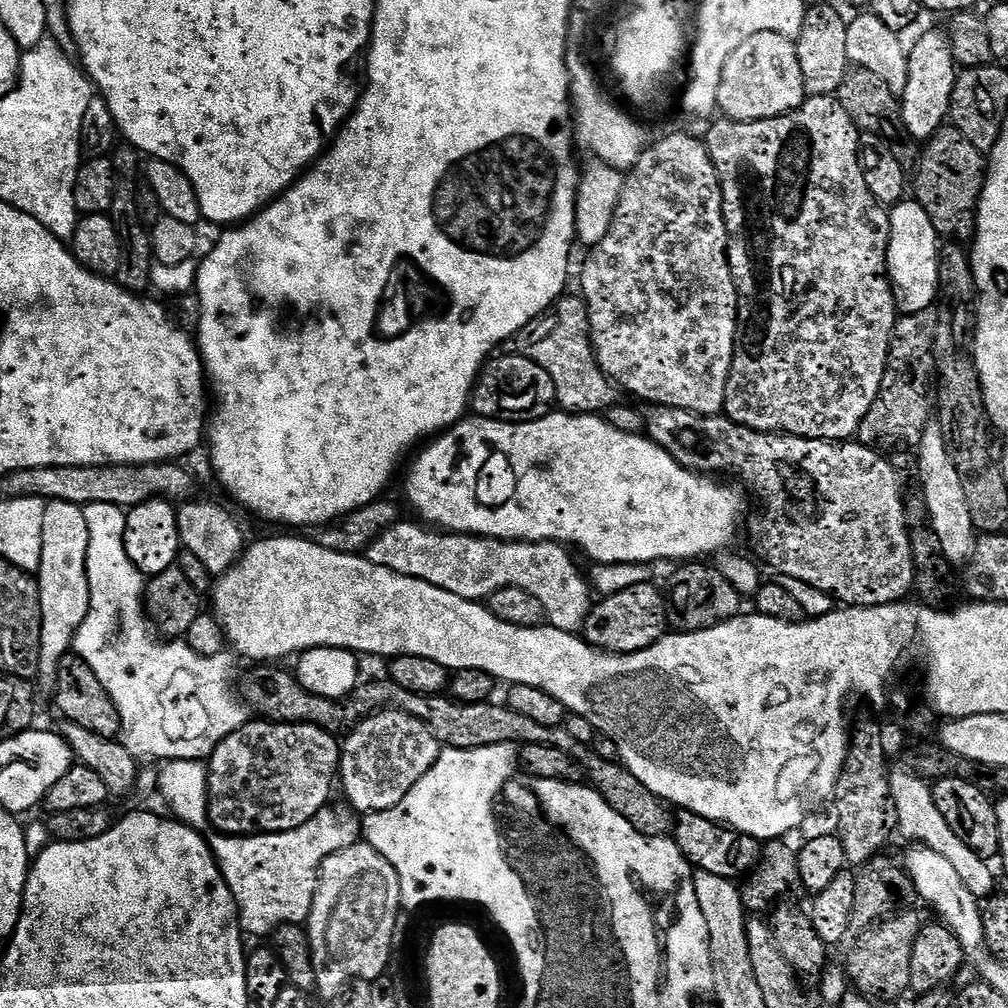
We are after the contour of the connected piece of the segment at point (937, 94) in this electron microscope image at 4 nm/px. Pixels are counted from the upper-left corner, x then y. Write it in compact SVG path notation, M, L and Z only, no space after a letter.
M947 31L924 32L908 52L908 77L902 97L904 130L909 137L926 142L940 128L945 127L952 111L952 91L956 85L958 65L952 53Z

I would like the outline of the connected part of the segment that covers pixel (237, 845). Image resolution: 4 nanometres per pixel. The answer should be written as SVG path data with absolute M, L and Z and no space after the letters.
M331 807L323 808L314 818L310 818L310 822L306 822L306 826L298 826L298 830L261 832L254 836L212 834L207 837L214 858L234 894L234 902L240 912L241 929L249 937L252 935L268 938L283 924L304 924L307 921L314 906L314 894L322 862L330 854L354 846L362 836L362 820L355 811L347 810L348 812L340 813L332 811Z

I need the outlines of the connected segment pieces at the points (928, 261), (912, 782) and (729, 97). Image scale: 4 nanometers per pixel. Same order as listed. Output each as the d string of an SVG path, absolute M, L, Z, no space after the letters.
M905 198L900 203L891 205L888 221L888 278L896 293L896 306L903 315L918 314L918 310L932 308L937 303L942 244L934 230L934 222L930 222L930 214L926 214L926 210L922 210L915 199Z
M904 766L893 767L888 773L888 781L890 782L890 794L894 798L896 827L899 835L912 840L908 842L915 842L917 845L934 850L934 854L942 854L942 858L946 858L946 862L954 866L955 873L958 874L958 878L962 878L970 894L974 894L977 898L987 898L993 895L995 888L992 887L996 884L996 876L992 873L991 866L988 865L991 863L985 857L974 854L974 850L970 850L970 846L966 846L966 842L962 842L962 838L958 838L958 834L950 830L950 825L946 823L946 818L942 818L938 806L934 806L932 784L923 780L921 776L909 772Z
M759 32L754 38L746 38L746 42L726 58L716 106L729 120L750 122L785 116L796 111L805 99L804 75L793 37Z

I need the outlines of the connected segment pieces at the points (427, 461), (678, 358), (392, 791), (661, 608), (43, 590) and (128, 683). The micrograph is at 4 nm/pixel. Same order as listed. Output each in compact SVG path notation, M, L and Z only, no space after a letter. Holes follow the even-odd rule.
M553 410L548 416L543 416L540 420L534 422L522 422L521 424L511 424L505 420L487 420L481 416L475 414L469 415L467 418L457 422L452 428L446 428L443 432L439 433L435 438L429 439L427 443L423 445L415 453L416 461L412 465L409 463L408 468L408 481L404 484L404 492L408 495L408 500L412 503L412 508L417 512L419 519L423 521L425 525L431 526L436 530L443 530L446 532L458 532L461 534L467 534L470 536L489 536L491 540L527 540L529 542L535 542L537 540L550 540L553 542L559 542L565 546L571 546L573 549L581 548L586 555L591 559L590 561L597 564L646 564L655 565L655 560L676 560L675 562L696 562L701 558L712 558L717 554L723 553L736 540L736 535L741 535L742 524L740 528L740 519L744 516L744 496L745 493L741 491L739 487L731 488L728 484L719 484L719 479L713 478L708 474L701 474L691 468L683 468L682 465L675 460L675 458L669 454L666 450L662 450L662 446L658 446L652 440L648 439L647 435L641 434L635 436L634 434L622 434L622 430L614 430L614 426L608 424L607 419L600 414L573 414L563 410Z
M676 132L673 136L668 136L665 140L649 143L644 153L640 156L639 162L630 169L624 181L624 190L622 198L618 202L618 210L614 214L614 222L610 226L610 230L606 234L606 238L602 238L602 242L598 242L595 248L587 253L588 261L584 264L584 273L580 276L580 288L584 305L588 307L588 325L592 331L592 349L596 351L596 360L600 363L600 369L608 375L608 379L613 384L624 388L637 401L649 400L649 405L665 404L668 408L681 408L687 412L695 412L698 416L719 416L724 411L724 399L726 398L726 382L730 378L730 366L732 365L732 355L734 354L734 346L736 345L736 283L732 277L730 270L730 262L728 261L728 231L726 230L726 222L724 221L724 199L722 198L722 190L720 189L720 179L716 173L716 168L712 165L712 159L708 153L708 145L703 139L695 140L692 136L687 136L684 132Z
M396 708L367 716L357 728L347 733L340 753L339 783L357 813L390 810L414 790L414 782L426 774L440 757L441 744L418 718Z
M655 583L630 586L621 593L597 599L588 610L588 617L582 629L583 639L594 648L604 652L623 654L646 650L656 644L669 631L668 611L664 592L655 588Z
M49 500L42 518L42 558L38 583L42 602L42 646L40 647L41 689L55 689L56 676L60 673L62 658L73 651L76 632L90 610L90 582L86 562L90 546L90 517L79 504Z
M153 631L149 636L114 636L114 644L108 644L108 648L100 648L100 636L96 636L96 640L88 644L88 648L74 648L74 652L88 661L90 670L100 668L98 676L104 676L102 686L112 688L110 698L114 698L114 706L118 706L122 742L126 750L130 750L130 754L138 758L149 756L155 762L204 760L211 757L212 751L226 737L234 734L234 730L247 724L250 719L250 709L238 695L237 657L231 651L223 650L216 657L203 657L202 654L195 653L183 639L165 642ZM100 652L108 652L112 660L108 660L108 664L96 664L96 656L100 656Z

